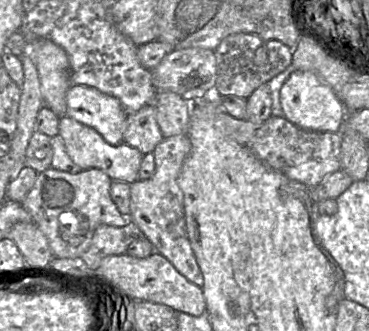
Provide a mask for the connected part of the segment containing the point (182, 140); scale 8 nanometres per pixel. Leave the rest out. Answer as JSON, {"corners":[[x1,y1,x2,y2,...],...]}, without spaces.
{"corners":[[186,134,163,138,153,151,155,171,152,177,130,184,128,218,136,223,155,251,164,256,190,282,202,288,204,277,187,236,184,197,178,185,178,176,190,150,191,143]]}

